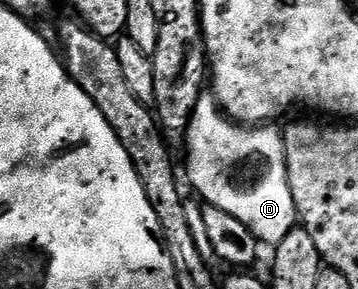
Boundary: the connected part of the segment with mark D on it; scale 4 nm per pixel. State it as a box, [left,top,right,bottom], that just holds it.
[184,94,298,245]

